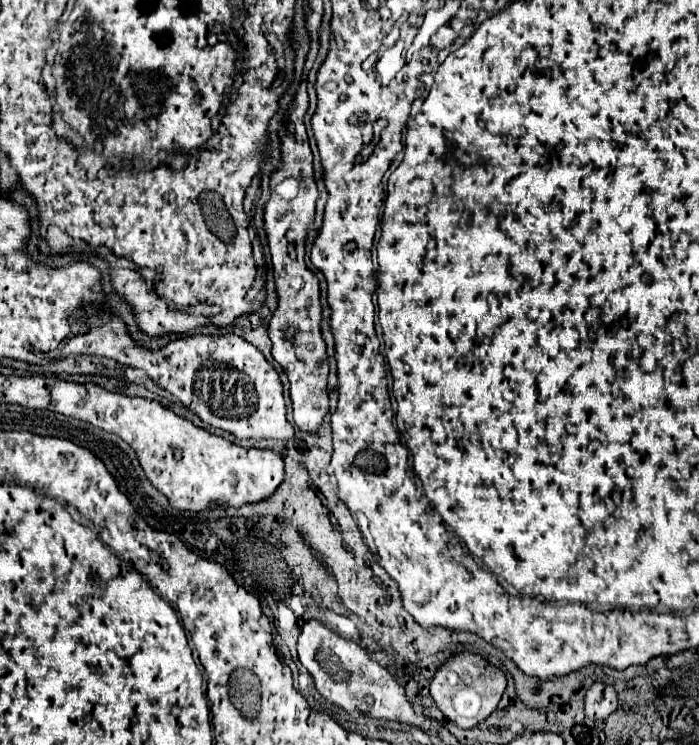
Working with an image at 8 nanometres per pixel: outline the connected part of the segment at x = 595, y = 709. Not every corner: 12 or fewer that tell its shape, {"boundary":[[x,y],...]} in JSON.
{"boundary":[[600,680],[586,690],[586,716],[604,720],[618,708],[614,686]]}

